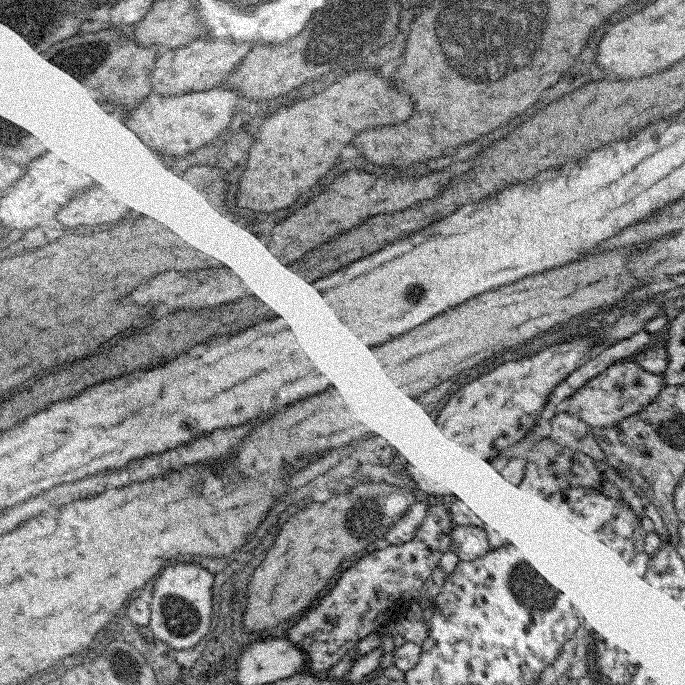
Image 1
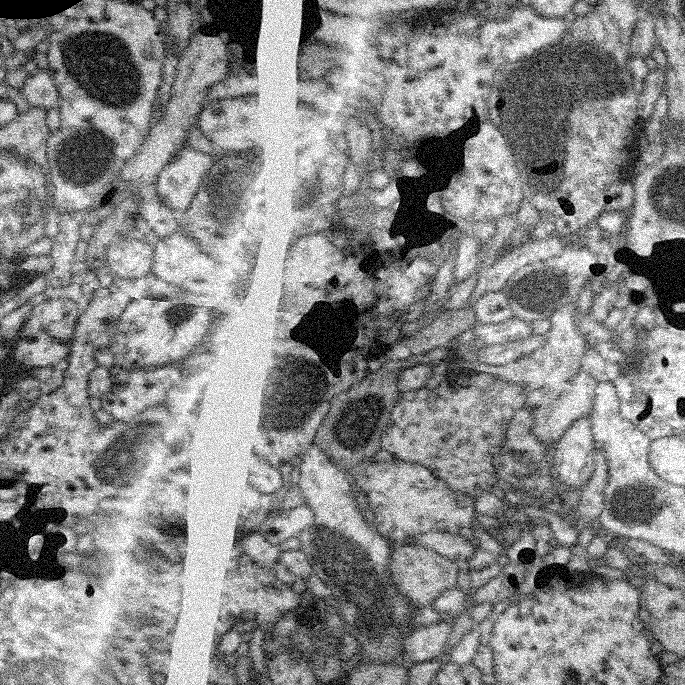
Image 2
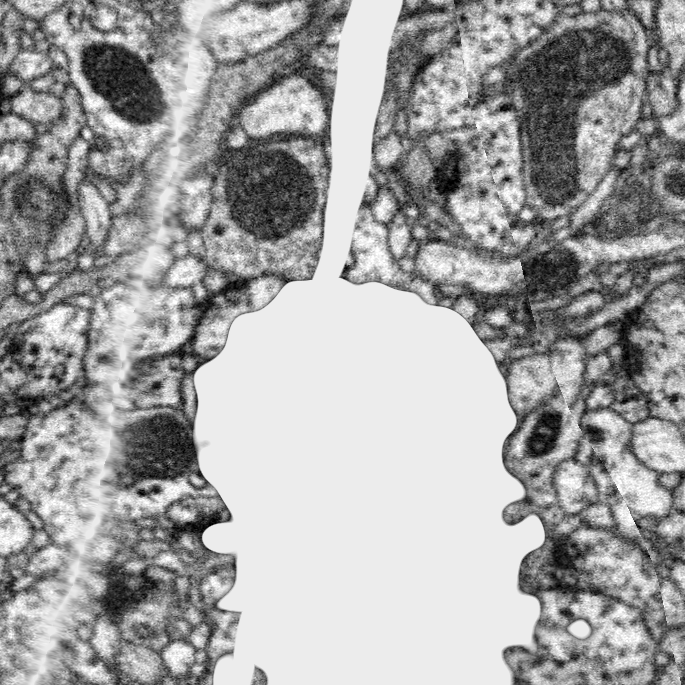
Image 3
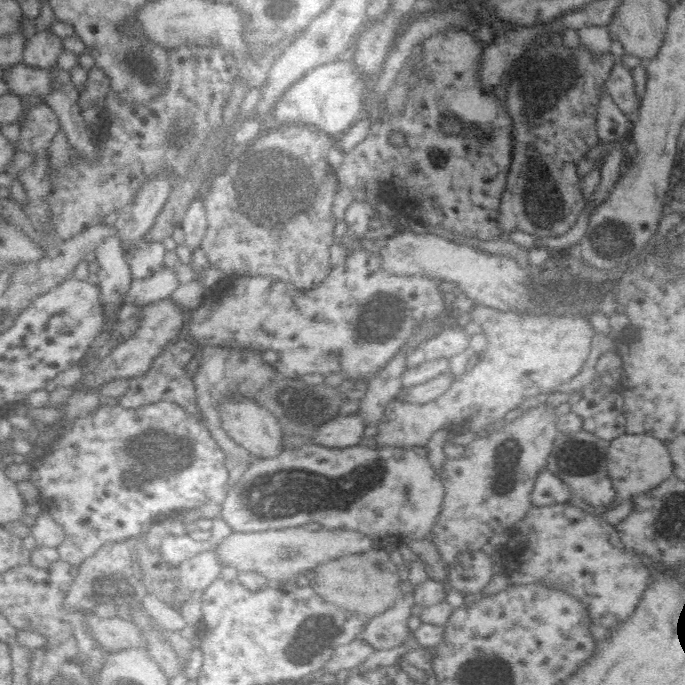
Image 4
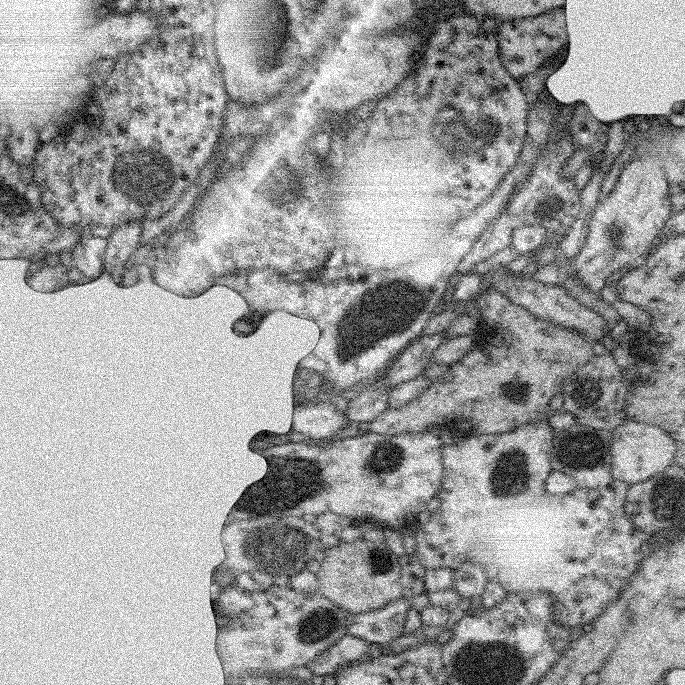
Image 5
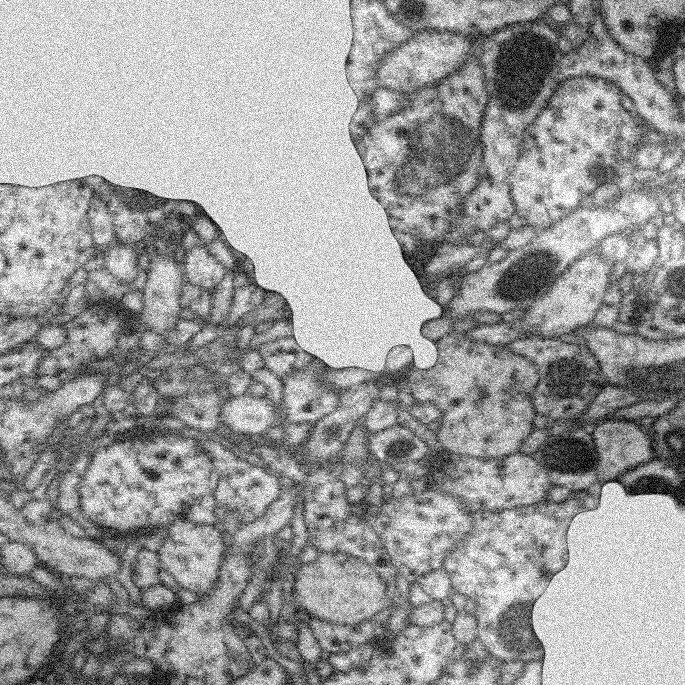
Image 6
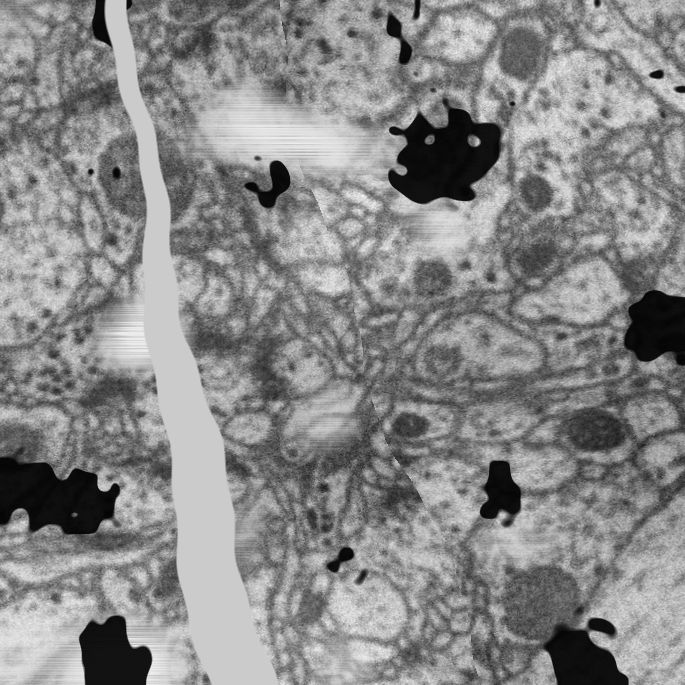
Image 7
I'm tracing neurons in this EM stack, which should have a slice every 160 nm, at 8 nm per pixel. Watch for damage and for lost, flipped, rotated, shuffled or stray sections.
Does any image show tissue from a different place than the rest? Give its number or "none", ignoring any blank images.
1

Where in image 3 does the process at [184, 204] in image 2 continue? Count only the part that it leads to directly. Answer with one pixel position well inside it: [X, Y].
[197, 194]

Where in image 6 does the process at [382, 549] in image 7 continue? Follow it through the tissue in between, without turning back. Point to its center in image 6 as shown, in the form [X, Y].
[419, 532]

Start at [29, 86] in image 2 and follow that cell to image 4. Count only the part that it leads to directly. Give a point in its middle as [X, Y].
[25, 81]

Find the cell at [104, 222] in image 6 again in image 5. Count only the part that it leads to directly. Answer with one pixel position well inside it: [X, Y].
[89, 255]

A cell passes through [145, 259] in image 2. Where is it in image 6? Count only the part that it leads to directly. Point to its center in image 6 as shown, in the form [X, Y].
[122, 261]

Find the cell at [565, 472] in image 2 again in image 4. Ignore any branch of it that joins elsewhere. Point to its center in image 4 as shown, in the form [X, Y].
[550, 490]

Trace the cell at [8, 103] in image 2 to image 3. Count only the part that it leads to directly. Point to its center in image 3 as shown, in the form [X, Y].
[12, 128]

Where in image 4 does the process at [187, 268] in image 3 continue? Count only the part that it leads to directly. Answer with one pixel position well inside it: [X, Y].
[162, 286]

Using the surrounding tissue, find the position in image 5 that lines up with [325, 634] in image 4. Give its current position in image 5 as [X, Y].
[331, 627]

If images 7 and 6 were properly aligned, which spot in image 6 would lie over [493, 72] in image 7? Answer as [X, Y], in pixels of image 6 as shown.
[486, 92]

